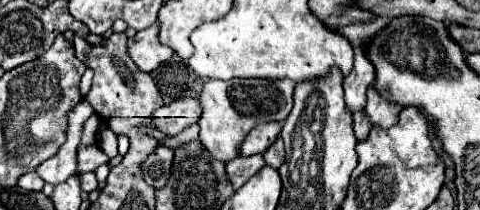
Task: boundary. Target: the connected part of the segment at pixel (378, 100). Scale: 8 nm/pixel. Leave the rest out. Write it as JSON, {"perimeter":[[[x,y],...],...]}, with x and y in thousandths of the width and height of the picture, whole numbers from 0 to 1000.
{"perimeter":[[[779,414],[767,424],[763,462],[767,462],[767,481],[763,481],[758,538],[767,548],[775,595],[796,605],[796,614],[813,614],[817,595],[825,595],[829,538],[833,538],[833,500],[817,500],[817,490],[800,481]]]}

